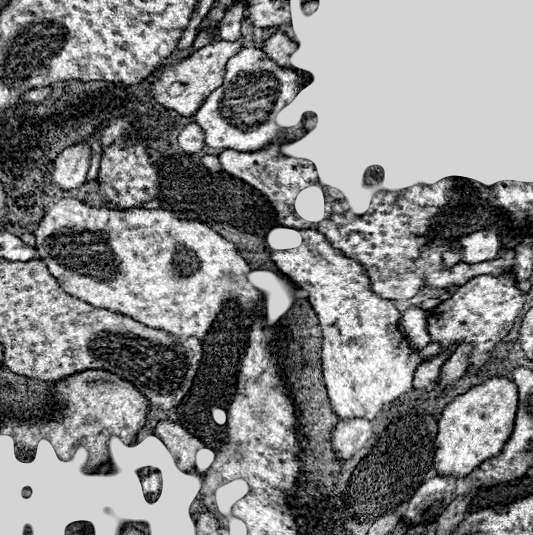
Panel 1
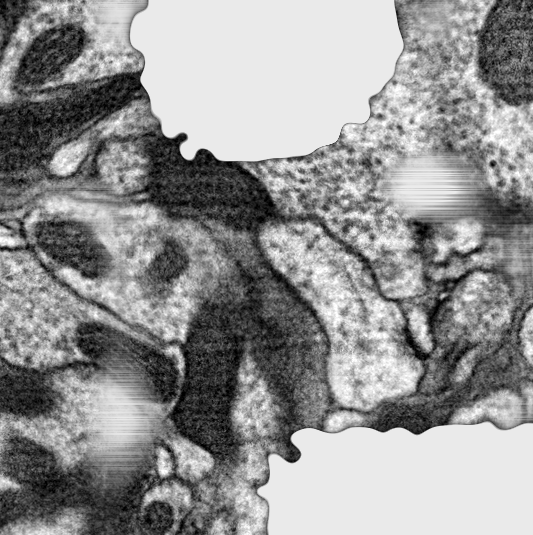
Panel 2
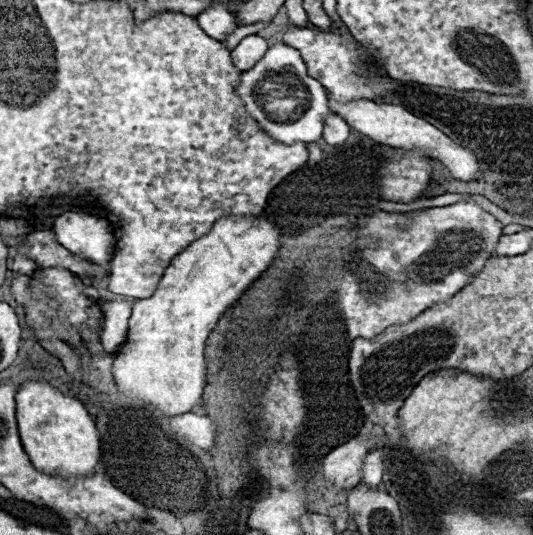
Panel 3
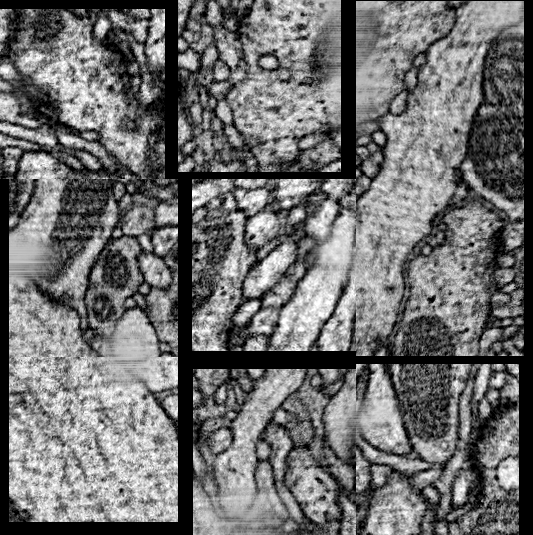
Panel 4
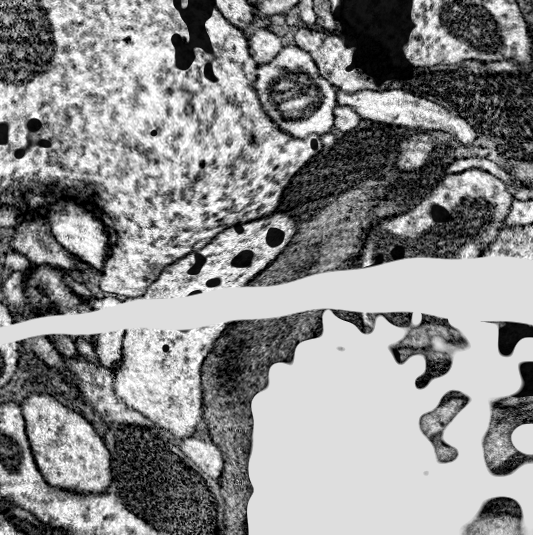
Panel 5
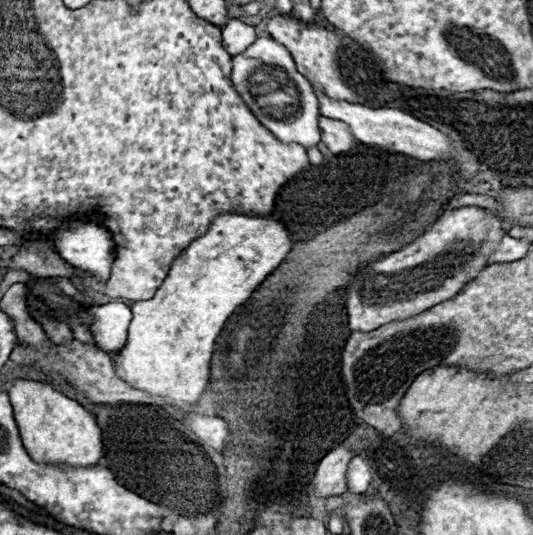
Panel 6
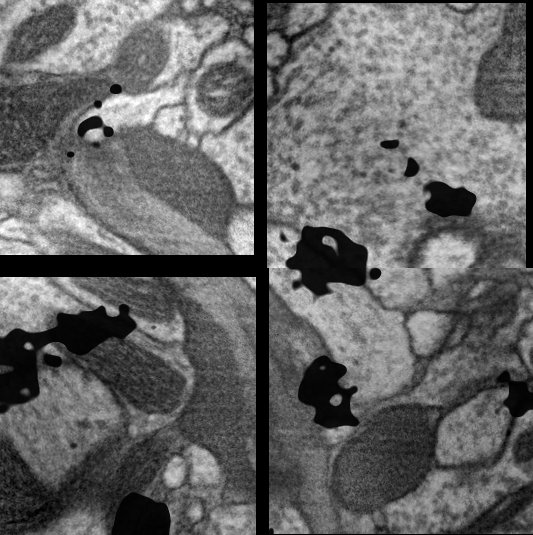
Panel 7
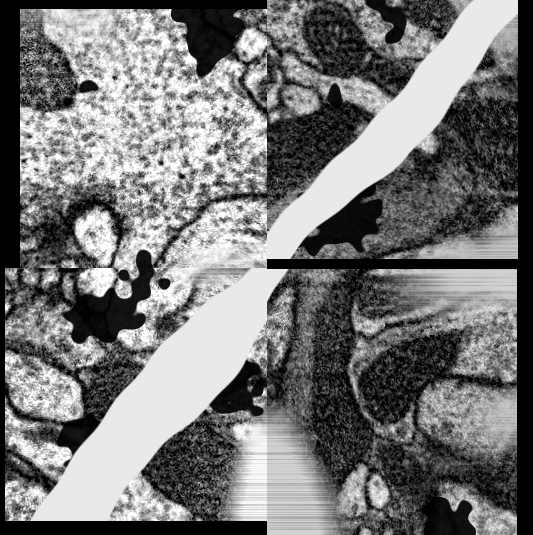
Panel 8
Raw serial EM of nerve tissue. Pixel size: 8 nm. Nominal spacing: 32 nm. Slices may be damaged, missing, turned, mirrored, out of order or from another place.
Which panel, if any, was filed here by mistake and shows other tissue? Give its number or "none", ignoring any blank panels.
4

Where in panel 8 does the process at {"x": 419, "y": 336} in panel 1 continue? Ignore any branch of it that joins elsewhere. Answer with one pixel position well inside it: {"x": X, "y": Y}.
{"x": 97, "y": 283}

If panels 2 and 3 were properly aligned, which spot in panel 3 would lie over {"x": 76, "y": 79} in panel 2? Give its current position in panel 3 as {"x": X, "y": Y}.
{"x": 460, "y": 83}

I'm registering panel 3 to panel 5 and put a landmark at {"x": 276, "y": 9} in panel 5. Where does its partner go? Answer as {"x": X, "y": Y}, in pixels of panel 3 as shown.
{"x": 262, "y": 12}

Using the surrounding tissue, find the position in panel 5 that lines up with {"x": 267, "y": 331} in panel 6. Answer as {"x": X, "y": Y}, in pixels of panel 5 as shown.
{"x": 266, "y": 344}

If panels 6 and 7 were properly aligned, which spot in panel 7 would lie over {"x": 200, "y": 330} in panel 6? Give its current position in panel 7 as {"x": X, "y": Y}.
{"x": 342, "y": 341}

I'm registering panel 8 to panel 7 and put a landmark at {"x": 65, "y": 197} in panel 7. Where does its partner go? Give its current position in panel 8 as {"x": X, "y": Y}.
{"x": 462, "y": 228}

